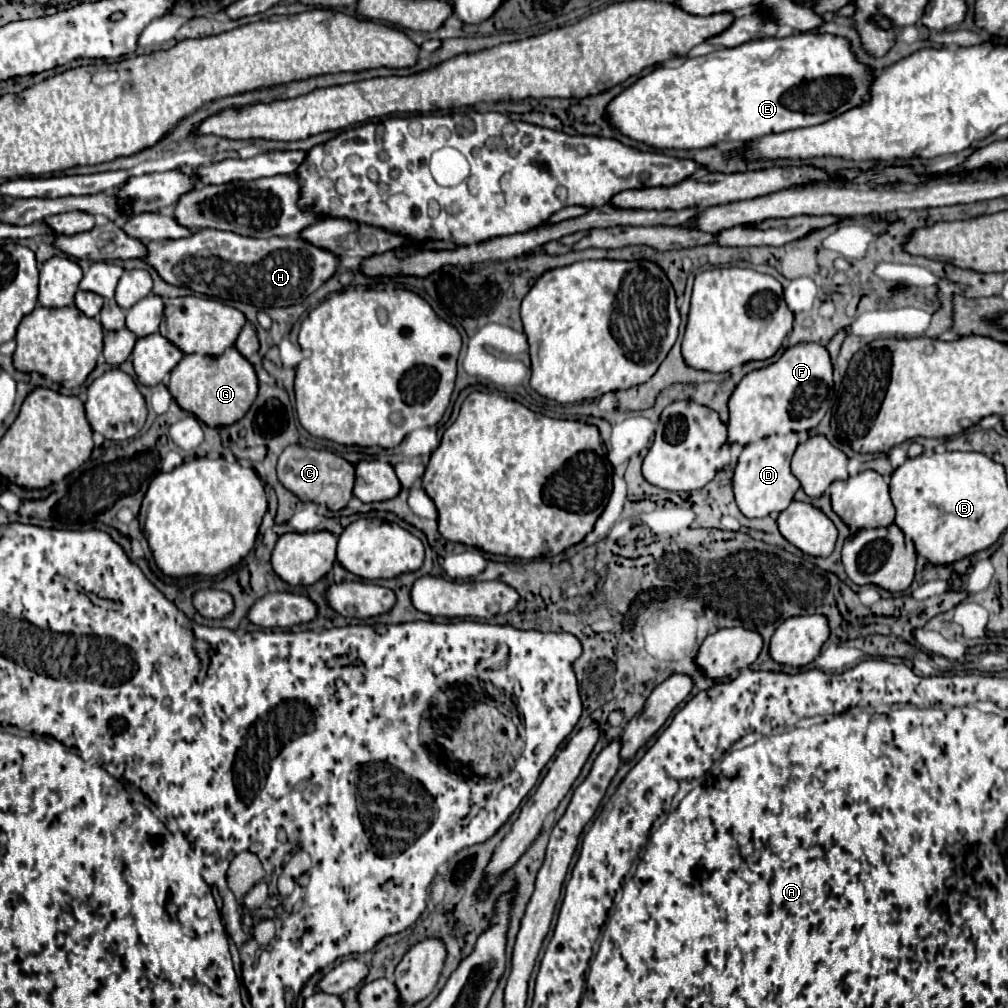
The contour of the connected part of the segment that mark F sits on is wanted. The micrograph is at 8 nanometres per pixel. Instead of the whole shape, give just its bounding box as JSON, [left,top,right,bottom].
[728,343,832,445]

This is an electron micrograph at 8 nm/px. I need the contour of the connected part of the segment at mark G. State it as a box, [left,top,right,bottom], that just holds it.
[168,347,258,427]

